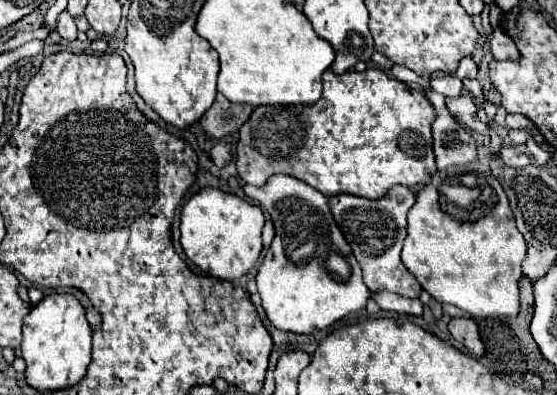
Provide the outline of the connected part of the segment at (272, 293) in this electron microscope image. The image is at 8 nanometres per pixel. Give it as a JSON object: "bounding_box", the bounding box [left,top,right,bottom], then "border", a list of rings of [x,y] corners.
{"bounding_box":[242,174,370,334],"border":[[[286,174],[270,176],[264,186],[244,184],[242,188],[248,198],[268,212],[276,230],[256,274],[262,306],[276,328],[310,334],[366,306],[370,292],[362,282],[360,264],[338,230],[328,198],[322,192],[310,190],[312,186]]]}

